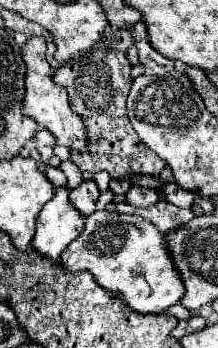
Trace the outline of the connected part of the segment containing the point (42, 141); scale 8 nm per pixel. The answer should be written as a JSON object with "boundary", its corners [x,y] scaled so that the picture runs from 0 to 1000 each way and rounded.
{"boundary":[[[193,365],[193,371],[165,376],[156,405],[165,405],[165,428],[174,428],[193,463],[211,468],[211,463],[248,445],[248,440],[239,440],[239,428],[248,428],[248,417],[257,417],[257,411],[248,411],[248,394],[229,388],[229,376],[211,376],[211,371]]]}

